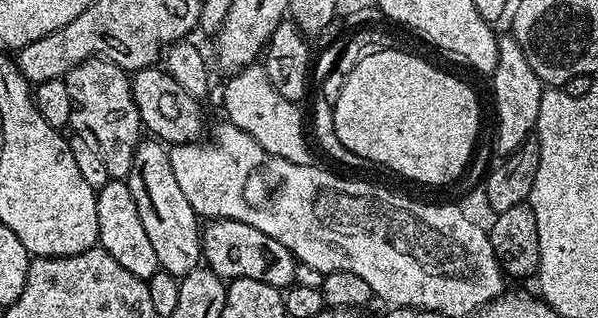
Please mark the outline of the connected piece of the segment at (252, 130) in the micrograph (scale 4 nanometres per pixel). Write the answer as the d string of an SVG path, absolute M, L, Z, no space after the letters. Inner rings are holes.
M255 61L249 67L235 71L229 76L226 88L222 91L222 103L226 106L225 118L235 123L248 137L252 137L264 150L280 157L284 161L292 161L296 165L308 165L312 162L308 141L308 131L302 128L302 115L298 103L280 97L280 93L270 84L265 66Z

